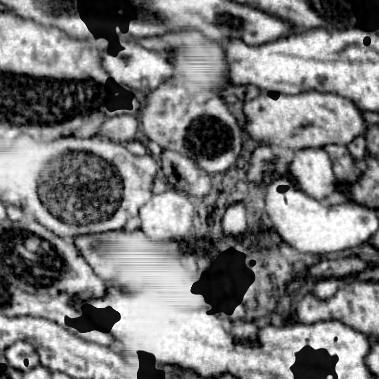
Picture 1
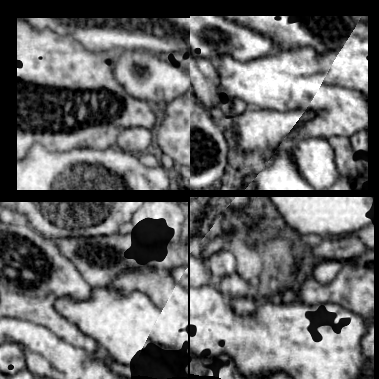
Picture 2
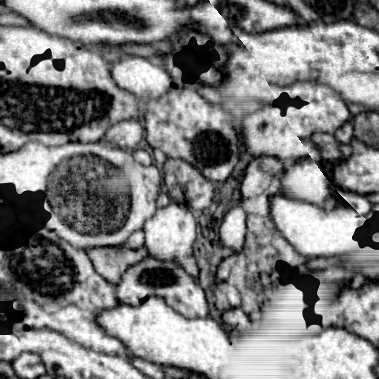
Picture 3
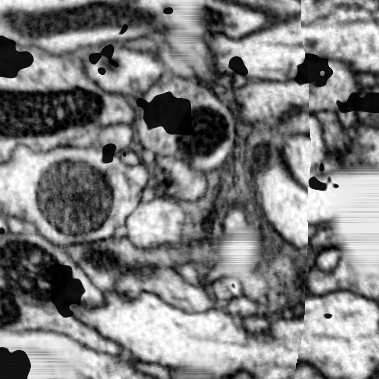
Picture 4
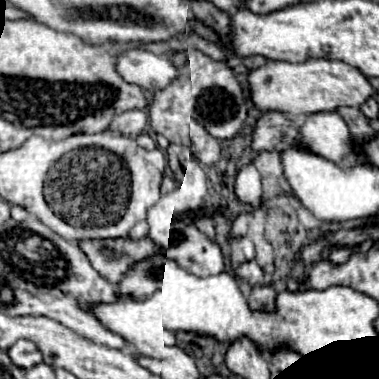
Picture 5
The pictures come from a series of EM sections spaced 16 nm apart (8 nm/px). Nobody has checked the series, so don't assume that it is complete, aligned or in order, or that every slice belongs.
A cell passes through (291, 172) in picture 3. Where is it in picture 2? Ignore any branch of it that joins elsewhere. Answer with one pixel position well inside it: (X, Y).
(316, 158)

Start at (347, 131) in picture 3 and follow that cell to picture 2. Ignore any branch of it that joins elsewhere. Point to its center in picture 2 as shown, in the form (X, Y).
(361, 144)

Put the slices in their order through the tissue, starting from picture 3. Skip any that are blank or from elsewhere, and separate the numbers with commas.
3, 5, 1, 4, 2

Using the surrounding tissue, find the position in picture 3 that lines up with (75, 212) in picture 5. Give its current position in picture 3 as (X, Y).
(79, 218)

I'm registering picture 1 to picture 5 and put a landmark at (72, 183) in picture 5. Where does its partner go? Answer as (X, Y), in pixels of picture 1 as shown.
(65, 184)

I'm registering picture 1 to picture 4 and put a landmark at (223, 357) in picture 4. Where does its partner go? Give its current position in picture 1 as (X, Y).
(210, 360)

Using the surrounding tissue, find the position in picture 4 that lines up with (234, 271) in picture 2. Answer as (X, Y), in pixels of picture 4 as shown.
(241, 293)

